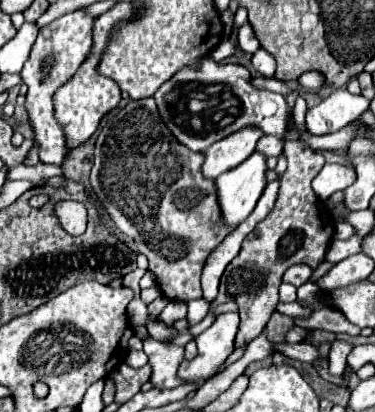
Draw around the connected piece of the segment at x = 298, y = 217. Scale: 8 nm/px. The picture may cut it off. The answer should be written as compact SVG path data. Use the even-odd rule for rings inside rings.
M288 134L284 154L288 158L288 168L282 174L282 200L278 200L272 214L258 222L256 228L244 238L238 256L226 266L220 278L220 294L214 300L214 306L218 306L220 296L234 296L234 300L242 306L240 312L246 312L248 308L248 314L244 314L244 320L248 320L246 342L252 342L252 338L256 338L264 330L270 314L276 310L278 286L282 284L284 272L300 262L316 268L320 262L324 262L328 244L334 236L334 216L330 212L326 216L324 202L310 188L312 178L324 166L322 152L300 146L300 142L296 142L296 134ZM244 278L246 286L242 282Z

